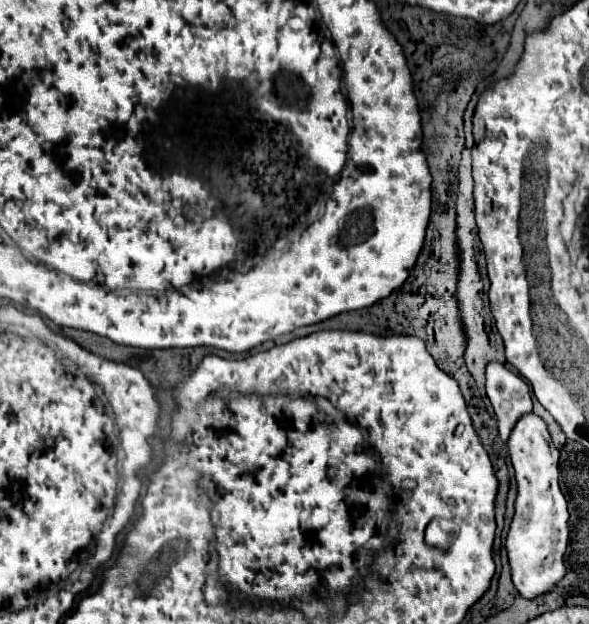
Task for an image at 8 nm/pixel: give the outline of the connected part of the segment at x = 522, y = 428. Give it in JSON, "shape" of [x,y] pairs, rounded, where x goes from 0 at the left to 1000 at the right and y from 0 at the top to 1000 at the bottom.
{"shape":[[[902,660],[878,676],[878,683],[871,686],[868,702],[864,702],[864,731],[868,731],[868,744],[874,750],[874,769],[878,769],[881,792],[878,792],[878,804],[874,804],[874,827],[871,827],[871,837],[861,853],[857,878],[861,878],[868,917],[871,917],[871,936],[881,949],[881,955],[905,962],[919,952],[935,949],[942,942],[942,936],[959,923],[956,888],[959,888],[968,857],[968,848],[963,843],[963,837],[966,837],[963,801],[949,782],[949,772],[946,772],[946,766],[949,766],[949,753],[946,753],[949,721],[939,715],[935,699],[929,692],[929,683],[912,663]]]}

